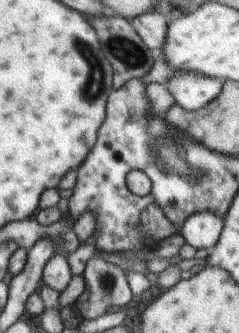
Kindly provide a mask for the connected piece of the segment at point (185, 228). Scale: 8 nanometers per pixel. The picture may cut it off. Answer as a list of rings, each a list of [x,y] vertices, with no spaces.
[[[202,211],[190,216],[182,224],[181,234],[186,244],[194,249],[206,249],[209,252],[218,243],[218,238],[223,229],[223,217],[212,213],[212,211]]]

